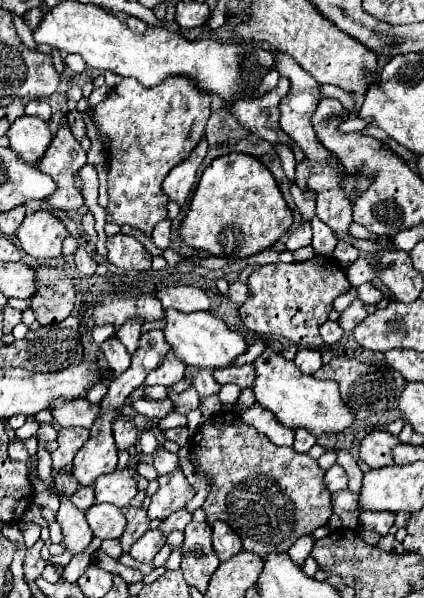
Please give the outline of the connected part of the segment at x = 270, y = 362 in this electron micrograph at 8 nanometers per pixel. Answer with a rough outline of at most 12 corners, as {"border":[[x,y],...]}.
{"border":[[272,348],[254,362],[256,402],[318,438],[354,424],[334,380]]}

